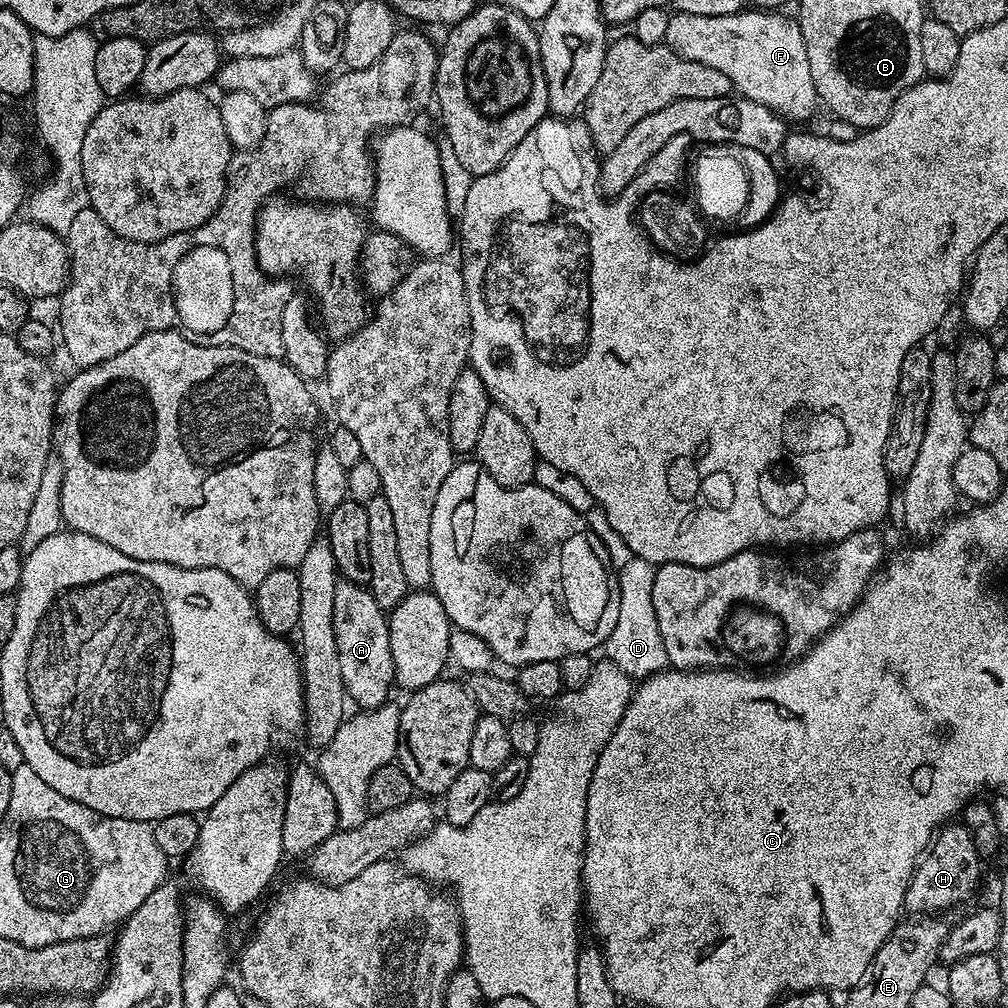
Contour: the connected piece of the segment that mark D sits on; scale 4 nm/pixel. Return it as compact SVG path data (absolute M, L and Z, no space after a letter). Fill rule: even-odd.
M633 558L618 568L618 622L606 641L606 656L633 678L652 676L669 667L666 646L662 646L662 634L658 630L658 618L654 614L656 569L657 565L639 558Z

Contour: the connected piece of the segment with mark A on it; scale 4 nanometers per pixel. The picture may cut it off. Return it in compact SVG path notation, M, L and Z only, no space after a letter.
M341 579L334 590L334 639L337 643L339 665L342 670L342 682L347 699L357 704L360 710L375 710L389 703L388 696L396 684L396 667L390 654L390 634L388 633L388 617L385 609L378 606L376 599L365 585L355 584Z

